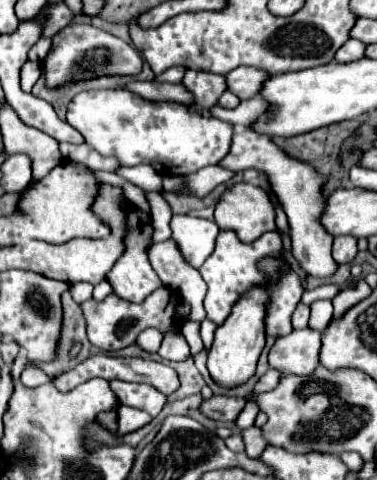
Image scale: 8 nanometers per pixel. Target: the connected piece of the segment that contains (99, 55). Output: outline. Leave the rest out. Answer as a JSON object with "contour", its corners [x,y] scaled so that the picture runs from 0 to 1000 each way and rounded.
{"contour":[[[199,50],[167,58],[141,79],[141,104],[114,125],[114,150],[130,179],[156,179],[194,167],[252,163],[273,154],[326,154],[358,158],[374,150],[374,117],[337,88],[241,54],[241,50]]]}

